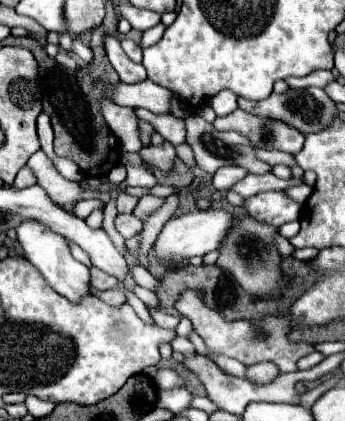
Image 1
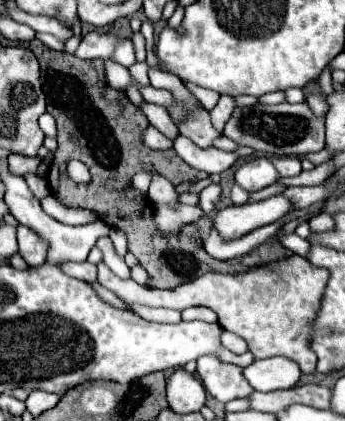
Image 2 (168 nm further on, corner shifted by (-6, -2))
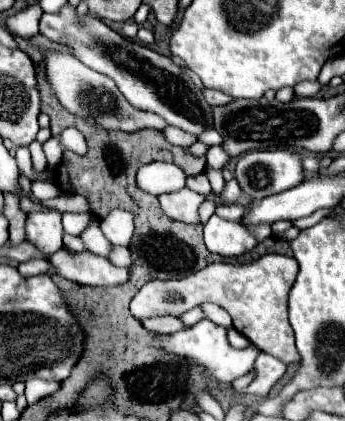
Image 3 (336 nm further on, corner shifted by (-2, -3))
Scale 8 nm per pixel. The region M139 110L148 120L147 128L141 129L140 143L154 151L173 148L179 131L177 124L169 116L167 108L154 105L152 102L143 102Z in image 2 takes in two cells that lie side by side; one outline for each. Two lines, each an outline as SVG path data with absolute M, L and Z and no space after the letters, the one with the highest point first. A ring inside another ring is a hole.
M143 102L139 110L147 117L148 124L157 128L160 133L165 135L171 142L175 141L176 137L179 135L179 131L177 124L175 124L169 116L167 108L154 105L152 102Z
M148 124L147 128L141 129L140 143L154 151L167 150L173 148L174 145L174 142L167 139L165 135L160 133L160 131L151 124Z

